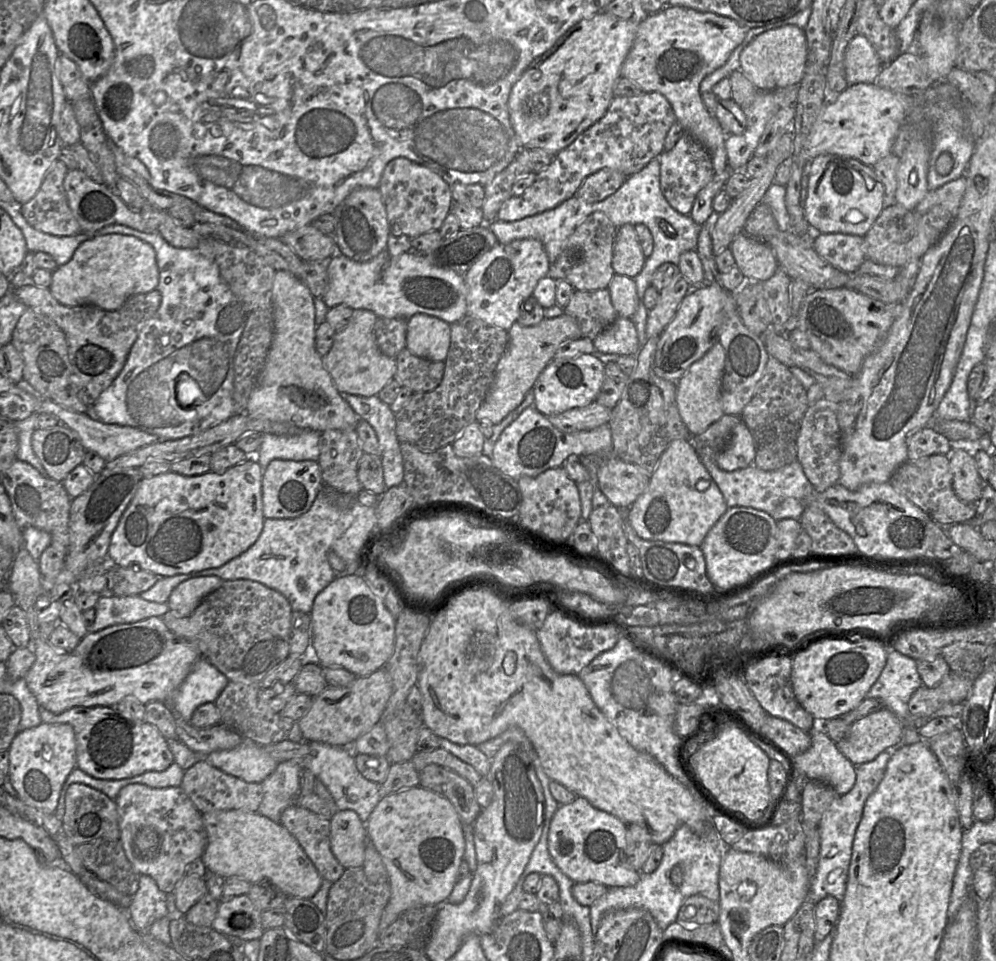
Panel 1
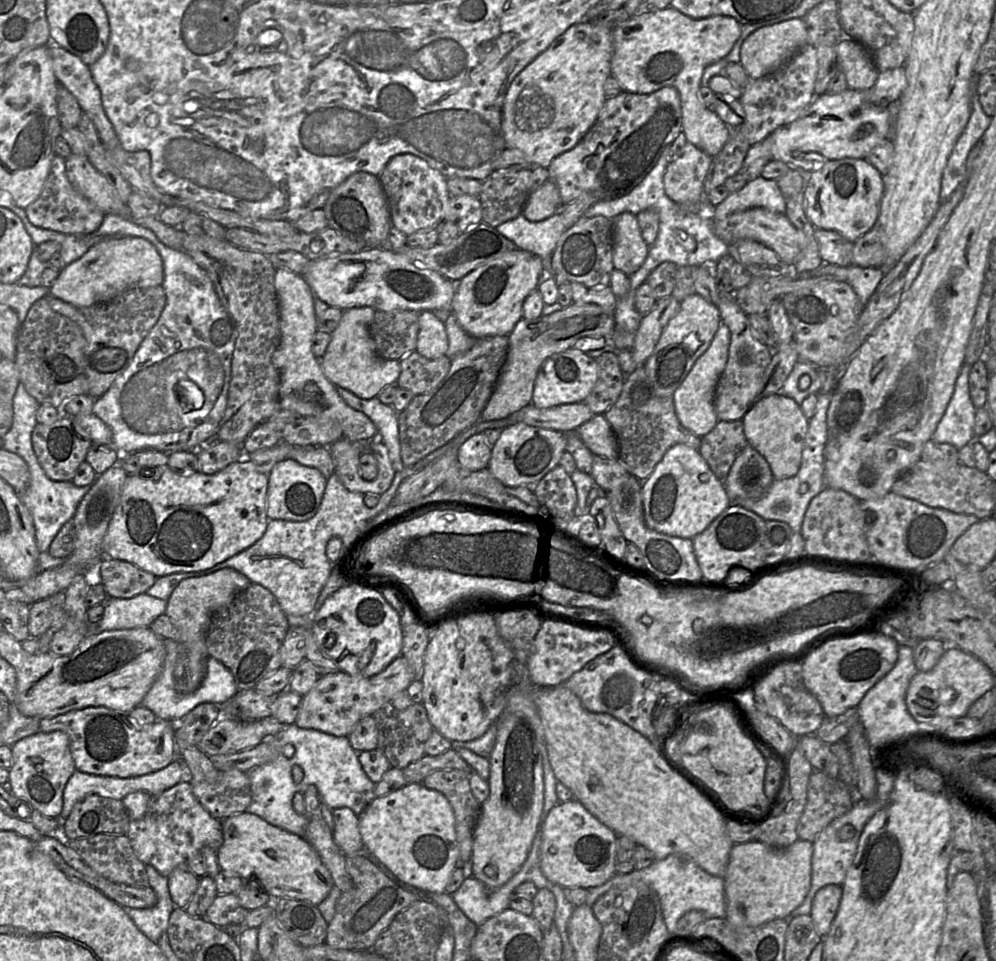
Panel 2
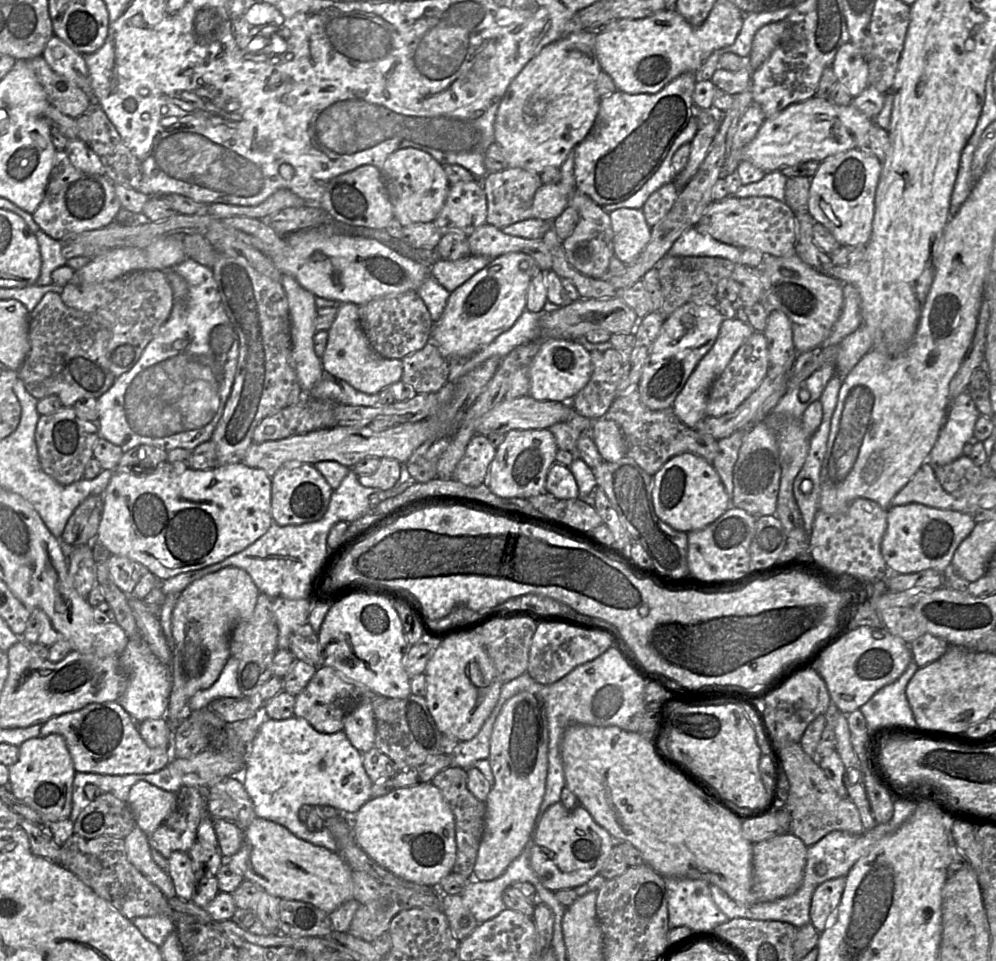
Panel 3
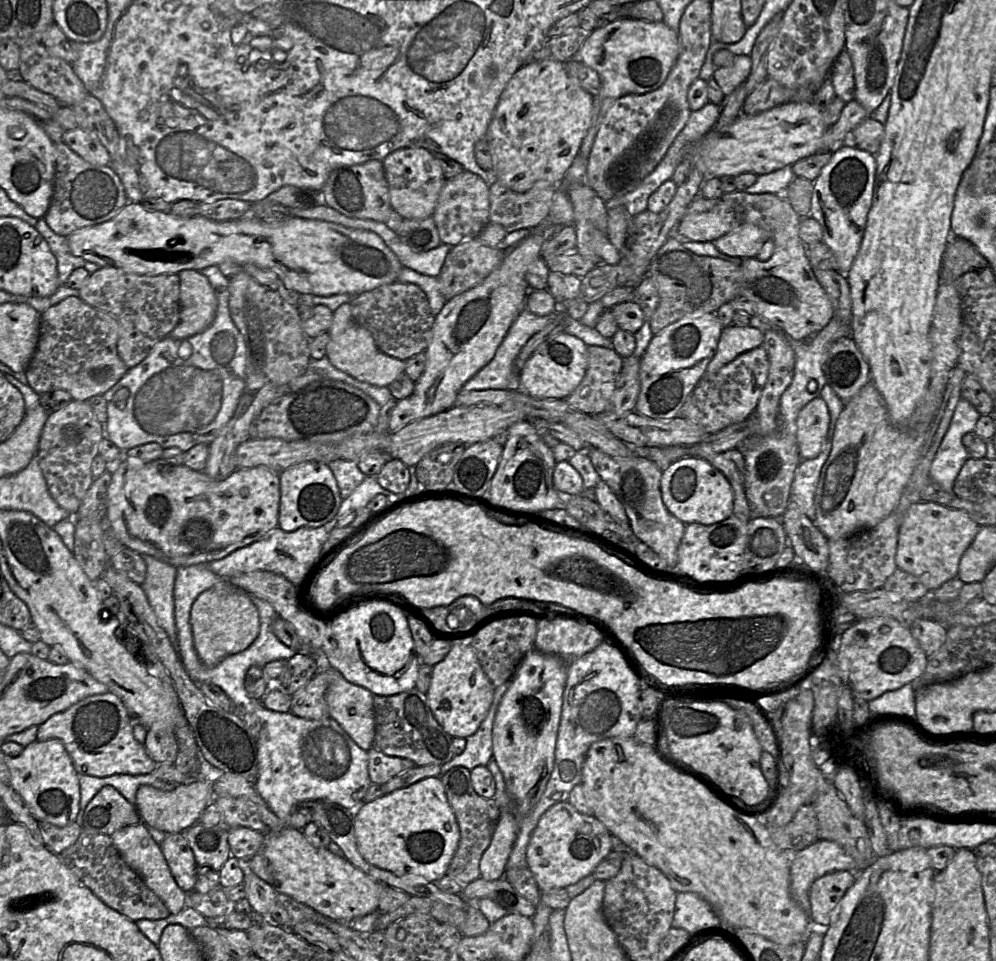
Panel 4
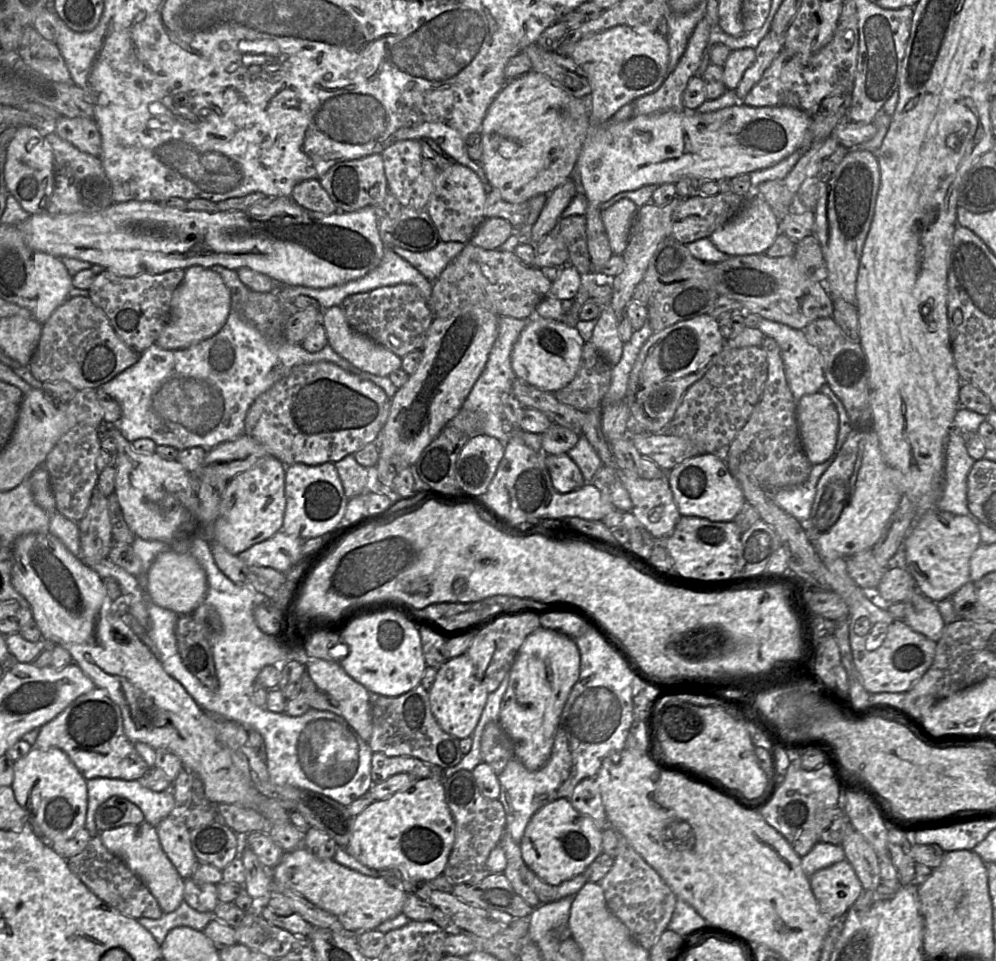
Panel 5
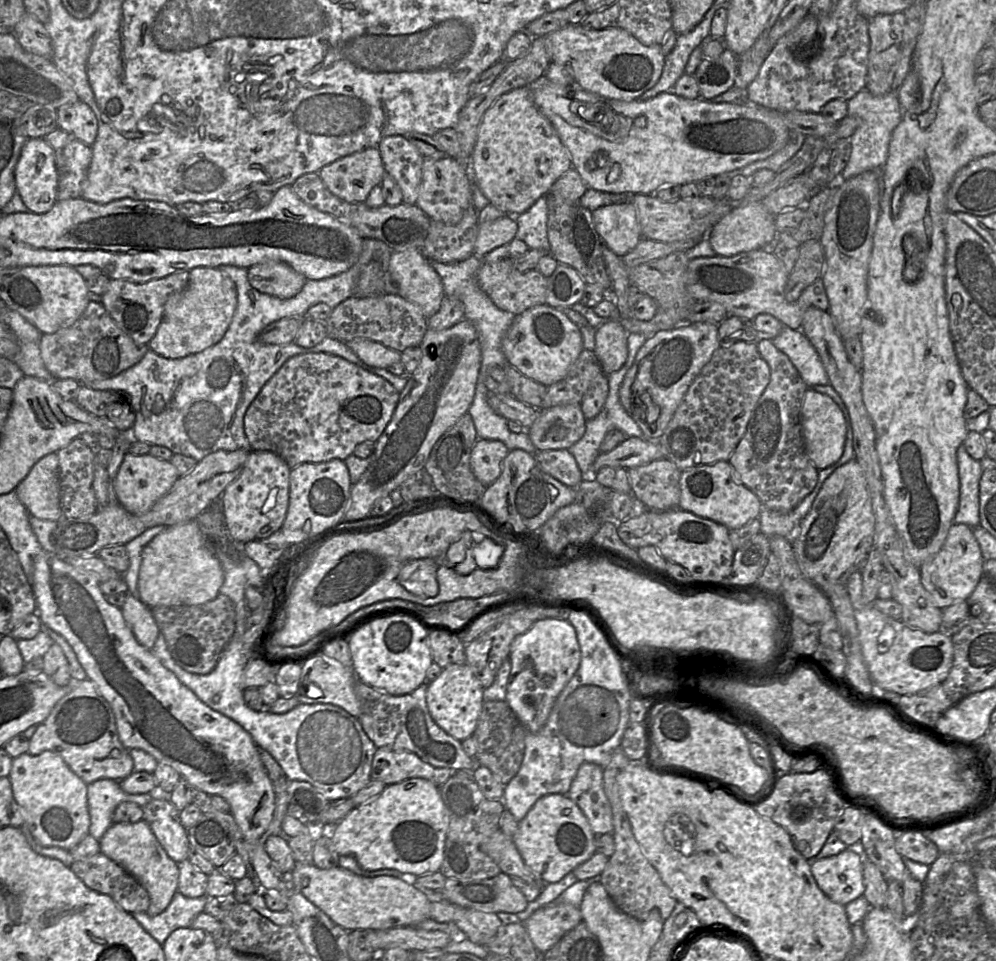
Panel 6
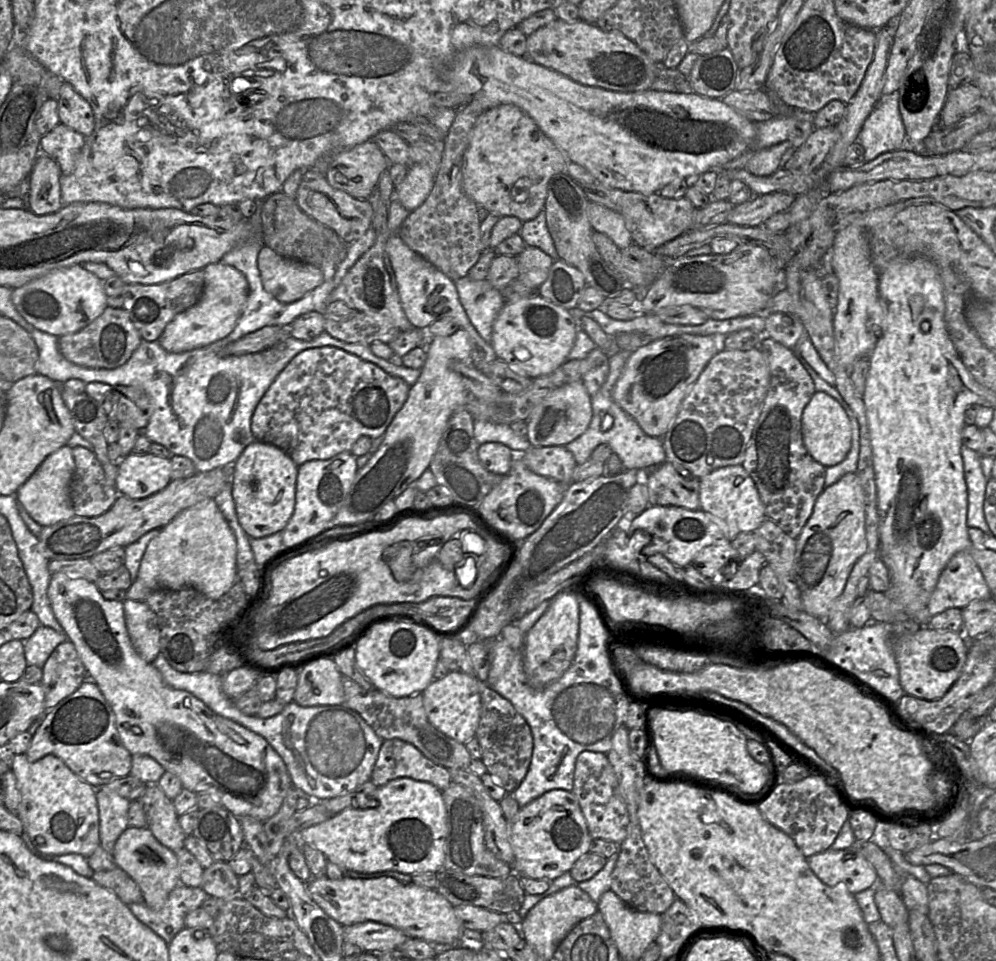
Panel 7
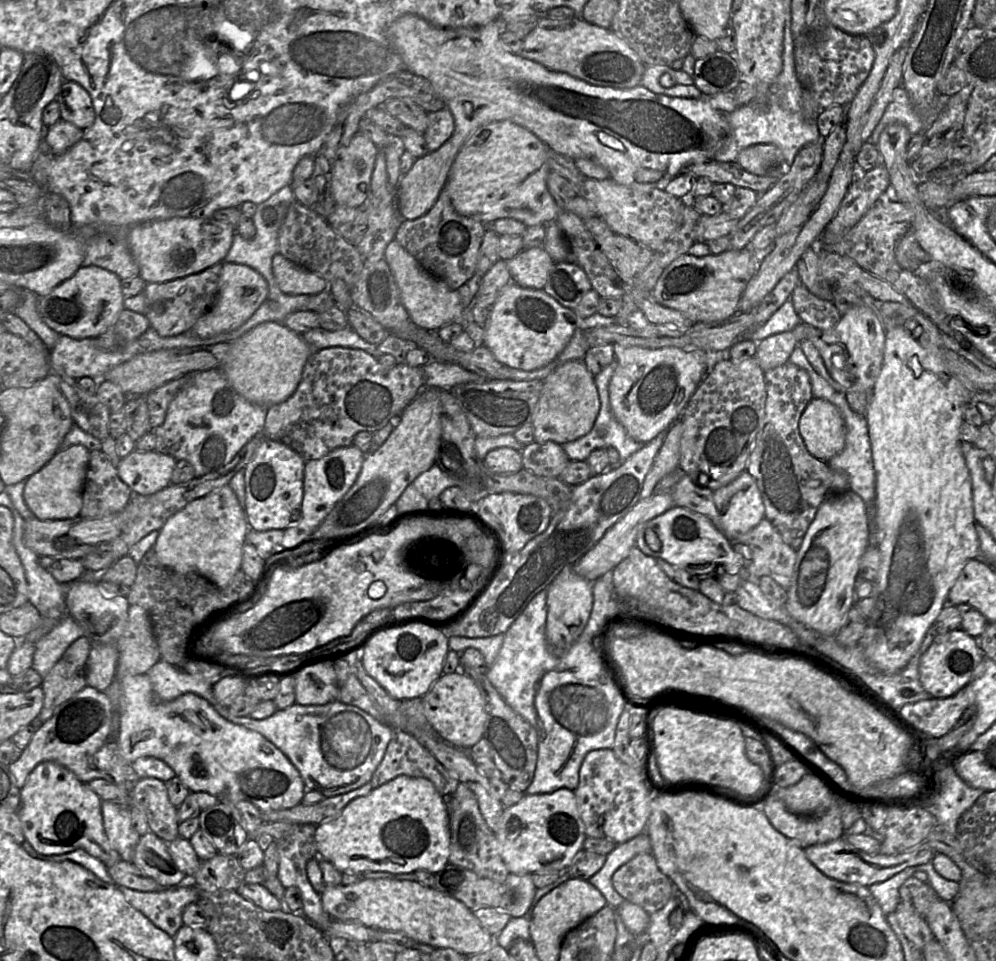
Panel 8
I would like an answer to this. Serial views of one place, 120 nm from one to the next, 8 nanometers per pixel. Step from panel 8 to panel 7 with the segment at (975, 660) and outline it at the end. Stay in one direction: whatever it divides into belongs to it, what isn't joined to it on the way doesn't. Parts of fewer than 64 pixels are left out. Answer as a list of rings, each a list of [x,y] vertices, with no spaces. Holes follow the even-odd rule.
[[[928,626],[913,633],[897,635],[894,639],[894,652],[902,689],[906,694],[920,699],[940,699],[961,675],[967,651],[967,644],[957,632]]]

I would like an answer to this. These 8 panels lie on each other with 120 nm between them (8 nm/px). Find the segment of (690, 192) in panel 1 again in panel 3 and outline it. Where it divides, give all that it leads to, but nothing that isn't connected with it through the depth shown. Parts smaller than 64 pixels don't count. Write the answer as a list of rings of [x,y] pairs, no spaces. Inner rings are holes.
[[[715,118],[714,121],[698,130],[691,144],[691,151],[688,163],[683,171],[675,175],[673,180],[678,190],[684,188],[697,173],[700,165],[704,161],[707,152],[713,142],[719,129],[721,118]]]

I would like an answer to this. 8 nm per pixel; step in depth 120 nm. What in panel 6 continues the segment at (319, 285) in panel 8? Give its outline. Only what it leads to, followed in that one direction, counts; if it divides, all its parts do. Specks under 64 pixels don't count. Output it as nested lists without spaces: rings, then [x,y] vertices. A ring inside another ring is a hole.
[[[267,261],[248,268],[248,280],[259,292],[289,299],[297,295],[307,279],[283,262]]]

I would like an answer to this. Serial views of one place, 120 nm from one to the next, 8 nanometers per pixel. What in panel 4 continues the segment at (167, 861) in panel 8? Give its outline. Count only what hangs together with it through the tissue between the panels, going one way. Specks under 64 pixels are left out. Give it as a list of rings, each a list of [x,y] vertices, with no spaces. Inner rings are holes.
[[[145,823],[122,828],[111,836],[112,841],[125,863],[133,869],[144,883],[162,900],[171,914],[180,913],[188,905],[188,893],[176,883],[161,846],[150,835]]]

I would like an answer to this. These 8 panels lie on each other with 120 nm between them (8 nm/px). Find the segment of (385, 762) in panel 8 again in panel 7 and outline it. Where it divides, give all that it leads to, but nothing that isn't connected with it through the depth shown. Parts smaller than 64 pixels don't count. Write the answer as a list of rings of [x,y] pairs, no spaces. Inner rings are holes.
[[[400,739],[384,740],[373,767],[370,780],[381,787],[401,777],[431,783],[443,791],[452,782],[450,772],[426,758],[412,744]]]

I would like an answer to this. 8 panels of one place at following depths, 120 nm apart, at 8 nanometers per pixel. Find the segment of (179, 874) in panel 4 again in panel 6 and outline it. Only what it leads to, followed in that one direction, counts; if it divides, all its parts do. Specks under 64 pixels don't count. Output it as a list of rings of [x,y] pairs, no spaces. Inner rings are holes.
[[[156,798],[142,809],[143,819],[168,856],[176,863],[188,859],[190,844],[187,829],[180,821],[180,811],[170,801]]]

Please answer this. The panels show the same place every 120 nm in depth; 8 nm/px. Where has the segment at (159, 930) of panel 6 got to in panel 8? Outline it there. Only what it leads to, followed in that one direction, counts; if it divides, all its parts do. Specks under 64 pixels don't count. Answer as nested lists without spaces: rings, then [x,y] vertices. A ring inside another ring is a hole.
[[[186,880],[176,887],[151,892],[119,888],[136,910],[171,937],[174,937],[183,925],[184,908],[196,903],[200,897],[193,880]]]

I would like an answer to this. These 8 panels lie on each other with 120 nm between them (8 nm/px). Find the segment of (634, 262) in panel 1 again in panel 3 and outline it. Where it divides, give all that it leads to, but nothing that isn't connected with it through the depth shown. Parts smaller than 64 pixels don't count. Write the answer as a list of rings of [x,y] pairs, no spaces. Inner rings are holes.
[[[620,208],[610,214],[614,233],[614,255],[624,264],[631,264],[650,241],[651,227],[641,209]]]

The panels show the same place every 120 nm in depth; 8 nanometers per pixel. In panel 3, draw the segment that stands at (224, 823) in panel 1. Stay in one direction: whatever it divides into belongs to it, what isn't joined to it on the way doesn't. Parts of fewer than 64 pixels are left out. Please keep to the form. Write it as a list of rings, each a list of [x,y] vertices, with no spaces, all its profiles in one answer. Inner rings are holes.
[[[261,817],[243,829],[241,848],[226,861],[268,894],[310,903],[327,914],[353,899],[352,869],[339,852],[299,839],[282,825]]]

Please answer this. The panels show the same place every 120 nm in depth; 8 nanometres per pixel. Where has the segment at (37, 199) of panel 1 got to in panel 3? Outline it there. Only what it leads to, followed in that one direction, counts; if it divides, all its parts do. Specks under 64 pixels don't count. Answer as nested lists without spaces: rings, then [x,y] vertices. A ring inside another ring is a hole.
[[[56,150],[44,198],[31,215],[42,231],[59,241],[71,239],[88,231],[101,229],[114,222],[121,210],[121,203],[115,193],[115,183],[106,175],[89,174],[78,170],[71,164],[65,150]]]

